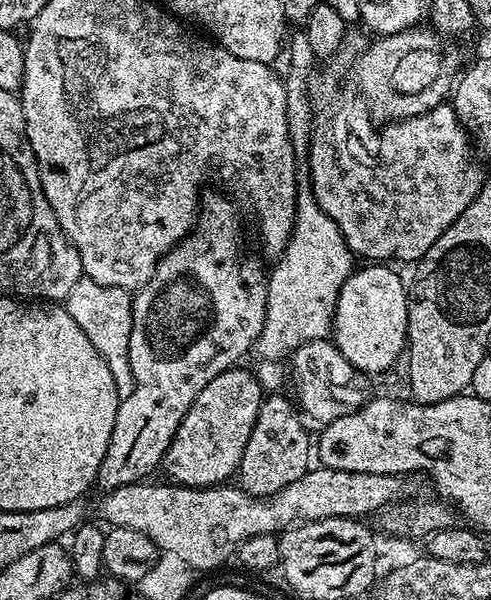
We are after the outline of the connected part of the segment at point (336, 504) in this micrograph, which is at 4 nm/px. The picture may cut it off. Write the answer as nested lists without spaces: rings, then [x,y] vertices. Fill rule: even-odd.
[[[321,466],[311,467],[296,482],[284,486],[271,496],[250,496],[241,486],[215,486],[213,488],[186,488],[183,484],[165,482],[166,484],[150,484],[154,482],[139,482],[120,486],[116,490],[105,493],[98,504],[99,521],[107,520],[107,525],[115,528],[131,528],[140,530],[158,549],[163,552],[172,551],[184,558],[195,573],[210,572],[218,568],[226,559],[233,557],[238,548],[248,542],[248,538],[256,538],[256,534],[281,534],[295,524],[306,524],[310,520],[324,518],[351,518],[373,517],[382,511],[385,504],[392,504],[405,497],[406,491],[414,486],[415,477],[407,474],[356,474],[348,470],[332,470]]]

